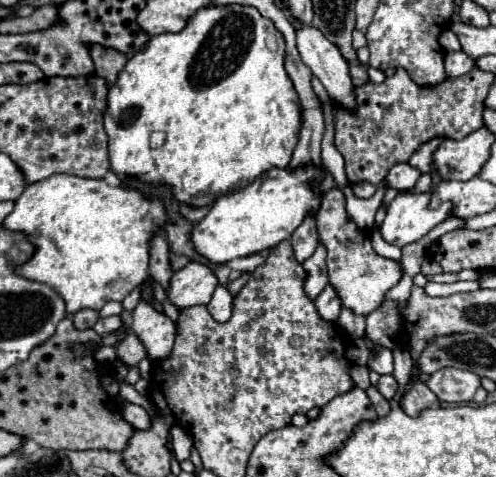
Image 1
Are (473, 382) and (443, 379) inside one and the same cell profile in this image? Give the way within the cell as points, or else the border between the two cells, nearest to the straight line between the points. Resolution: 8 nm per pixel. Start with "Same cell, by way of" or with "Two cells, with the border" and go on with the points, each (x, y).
Same cell, by way of (451, 385)

